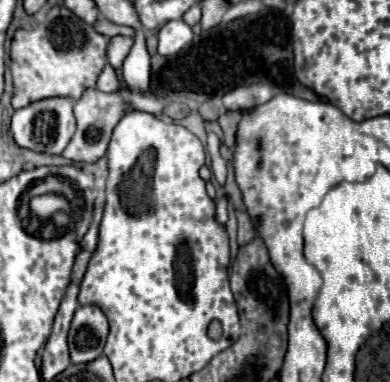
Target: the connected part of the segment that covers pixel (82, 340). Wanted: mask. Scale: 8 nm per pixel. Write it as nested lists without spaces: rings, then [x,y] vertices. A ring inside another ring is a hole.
[[[78,306],[72,318],[68,344],[74,364],[90,362],[102,354],[108,336],[108,318],[98,306]]]

